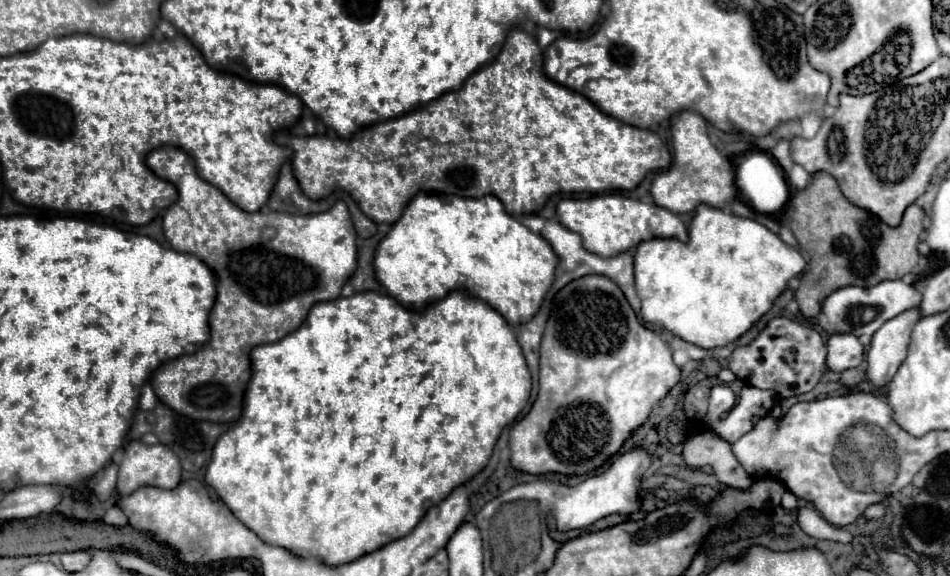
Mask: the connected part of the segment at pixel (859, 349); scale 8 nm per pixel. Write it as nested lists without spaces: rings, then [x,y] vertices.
[[[836,333],[828,339],[826,365],[830,371],[846,371],[864,361],[864,345],[852,333]]]

